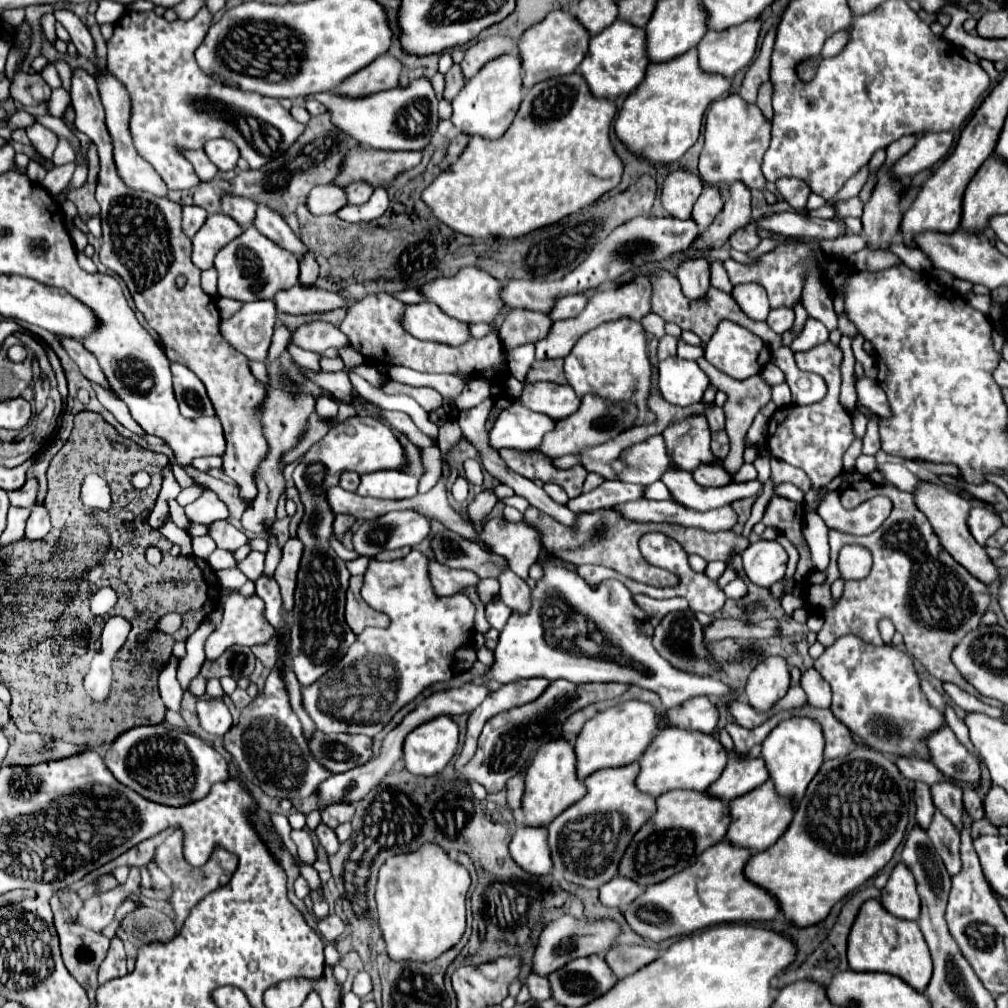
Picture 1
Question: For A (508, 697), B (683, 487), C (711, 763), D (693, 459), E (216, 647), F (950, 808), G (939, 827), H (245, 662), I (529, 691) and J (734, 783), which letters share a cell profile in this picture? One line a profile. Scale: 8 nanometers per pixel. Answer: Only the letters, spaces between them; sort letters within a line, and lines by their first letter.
A I
B
C
D
E
F
G
H
J

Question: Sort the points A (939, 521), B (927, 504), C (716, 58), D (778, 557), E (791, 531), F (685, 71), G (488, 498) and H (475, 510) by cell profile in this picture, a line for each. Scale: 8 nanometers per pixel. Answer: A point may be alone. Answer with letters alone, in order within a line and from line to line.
A B
C
D
E
F
G H

